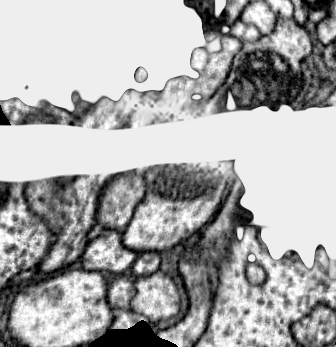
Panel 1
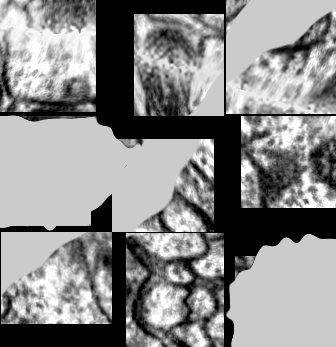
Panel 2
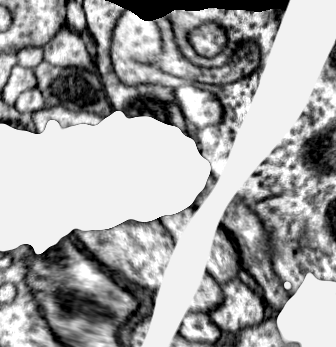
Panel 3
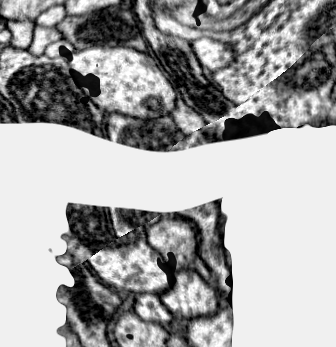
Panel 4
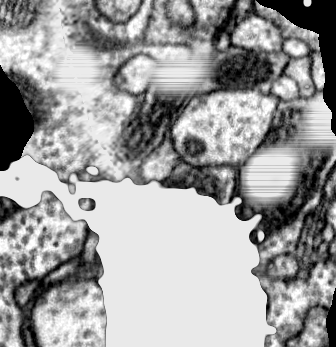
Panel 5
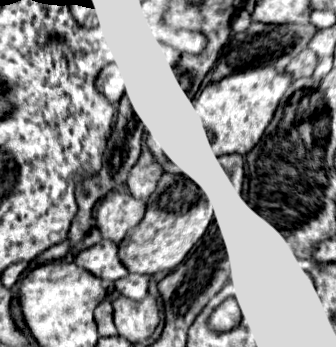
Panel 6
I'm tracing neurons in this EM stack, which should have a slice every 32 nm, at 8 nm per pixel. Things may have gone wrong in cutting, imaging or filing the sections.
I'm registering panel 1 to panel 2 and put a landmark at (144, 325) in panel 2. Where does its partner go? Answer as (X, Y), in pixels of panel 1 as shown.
(179, 318)

